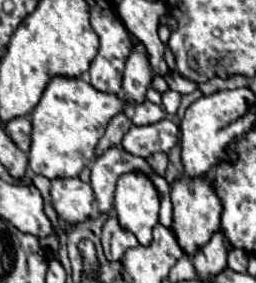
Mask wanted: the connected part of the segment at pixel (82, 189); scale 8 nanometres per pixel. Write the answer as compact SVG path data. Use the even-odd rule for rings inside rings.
M78 177L54 179L50 187L50 203L68 227L99 215L92 187Z

